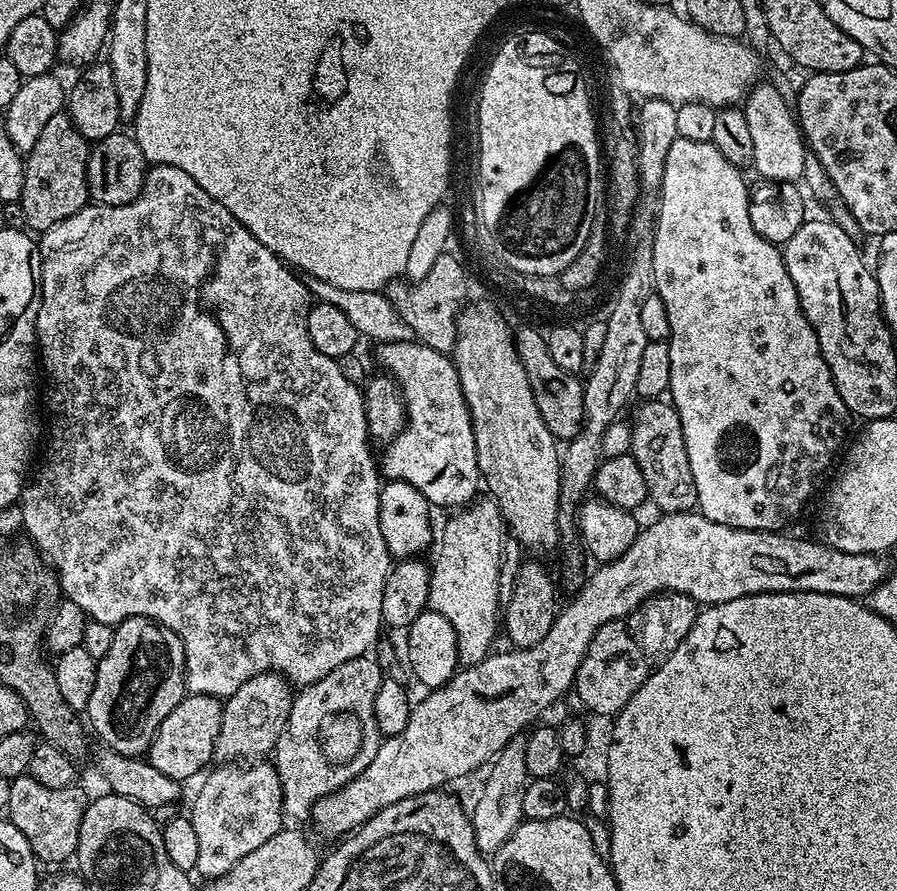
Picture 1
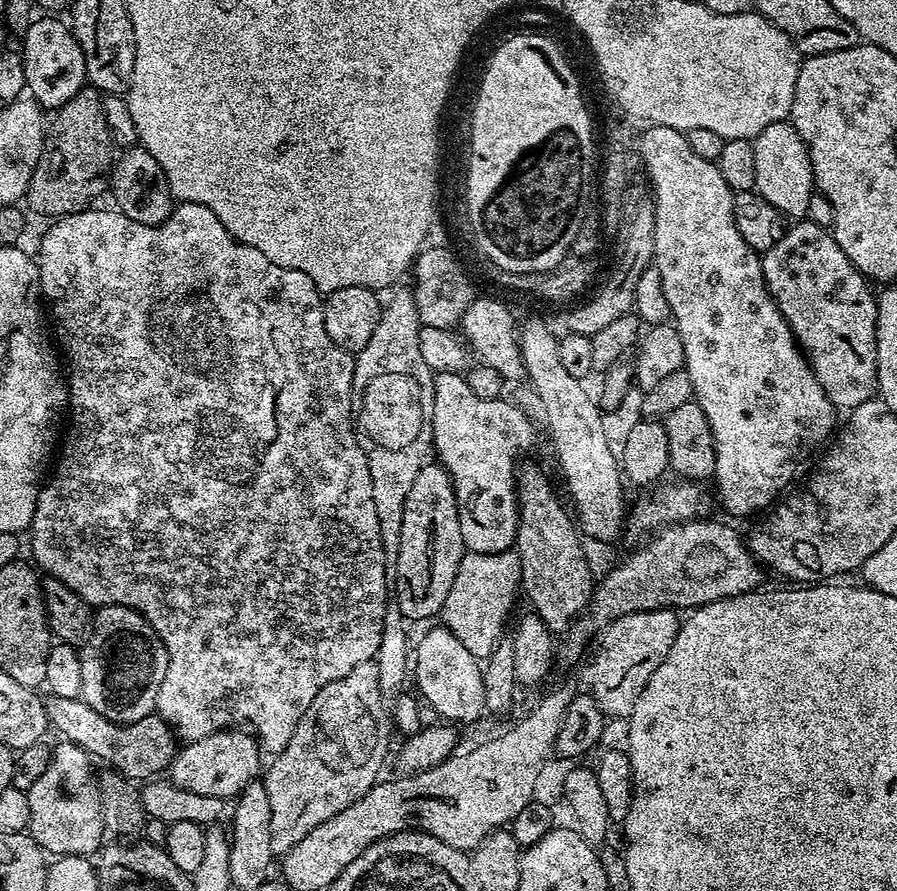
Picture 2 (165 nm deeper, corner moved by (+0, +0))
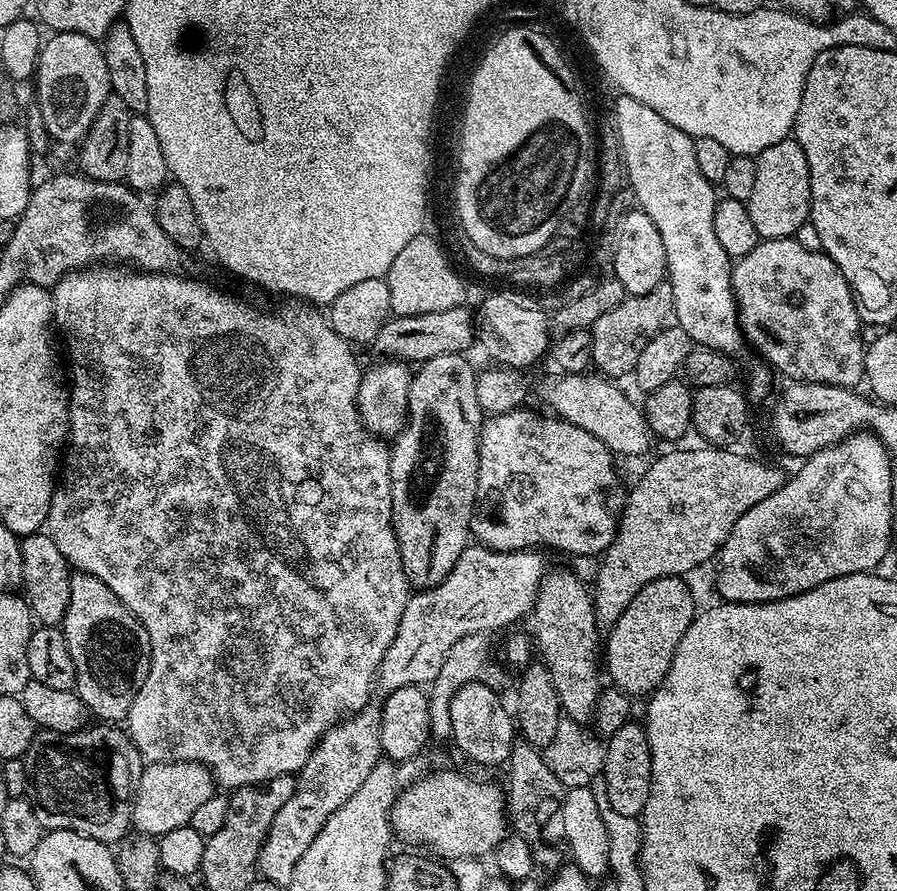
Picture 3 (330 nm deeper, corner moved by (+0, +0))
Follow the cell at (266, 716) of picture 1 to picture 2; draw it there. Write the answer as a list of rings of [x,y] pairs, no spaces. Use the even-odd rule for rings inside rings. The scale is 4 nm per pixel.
[[[229,728],[223,732],[210,734],[206,738],[198,738],[197,740],[185,743],[177,751],[175,758],[172,760],[170,779],[173,784],[176,784],[182,790],[190,790],[194,794],[206,794],[219,800],[235,798],[240,795],[240,791],[251,780],[255,780],[261,775],[262,764],[260,768],[260,756],[262,757],[262,749],[251,731]]]

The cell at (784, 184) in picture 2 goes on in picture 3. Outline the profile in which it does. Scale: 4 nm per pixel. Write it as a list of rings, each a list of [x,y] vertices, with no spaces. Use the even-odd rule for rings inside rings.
[[[794,138],[774,142],[774,146],[766,146],[760,155],[755,157],[756,181],[754,194],[746,201],[750,210],[750,219],[754,222],[754,230],[758,230],[761,240],[781,240],[787,236],[795,237],[800,227],[807,225],[812,211],[812,199],[810,198],[810,166],[806,166],[806,154],[802,154],[802,146]]]

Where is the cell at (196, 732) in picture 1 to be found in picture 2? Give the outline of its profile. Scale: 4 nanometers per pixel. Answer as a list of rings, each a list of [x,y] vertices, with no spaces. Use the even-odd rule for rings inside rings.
[[[49,695],[44,710],[51,731],[69,744],[76,744],[97,761],[105,760],[109,769],[133,782],[147,782],[169,771],[178,751],[178,737],[159,716],[153,714],[138,722],[115,724],[90,707],[82,698],[58,698]]]

